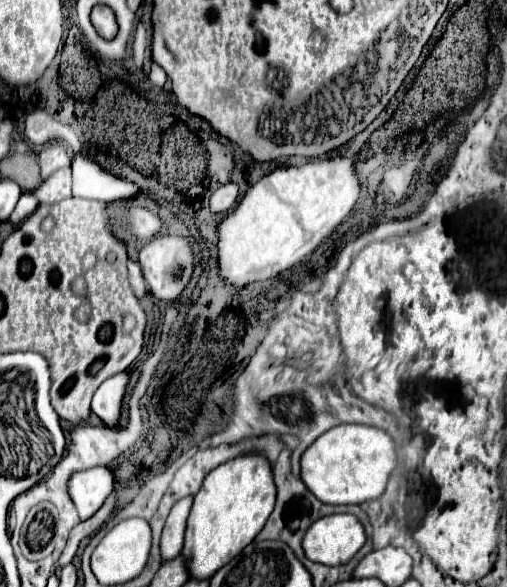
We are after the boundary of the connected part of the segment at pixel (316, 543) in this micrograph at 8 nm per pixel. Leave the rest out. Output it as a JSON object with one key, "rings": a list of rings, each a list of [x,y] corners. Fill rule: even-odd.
{"rings":[[[328,515],[314,521],[304,539],[306,559],[322,565],[344,565],[366,543],[366,533],[354,515]]]}

